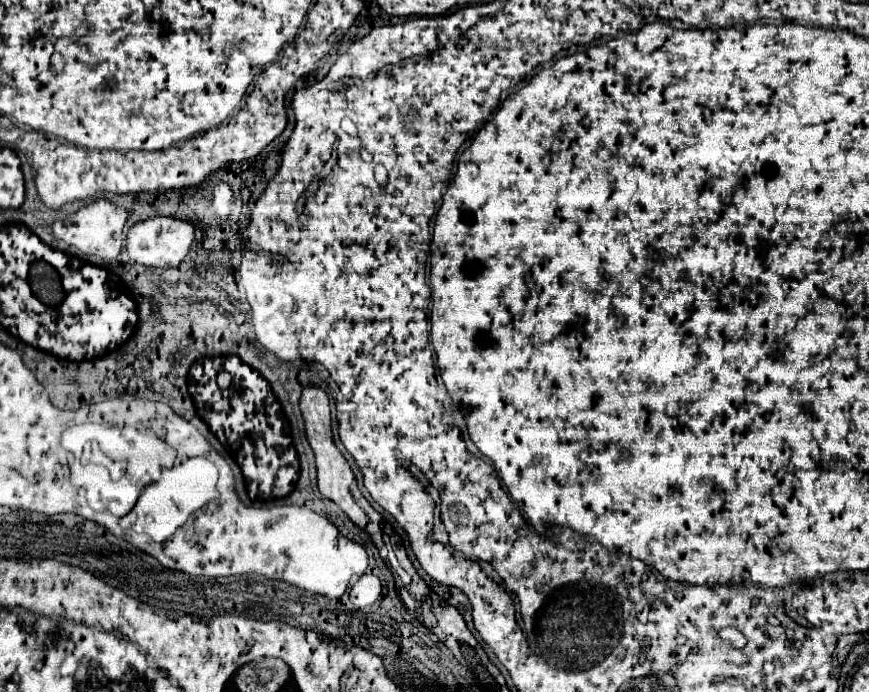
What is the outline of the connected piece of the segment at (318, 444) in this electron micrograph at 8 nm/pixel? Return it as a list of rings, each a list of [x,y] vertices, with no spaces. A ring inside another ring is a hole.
[[[307,385],[303,391],[301,391],[301,401],[299,401],[299,407],[301,407],[301,413],[303,413],[303,419],[305,419],[305,435],[307,435],[307,441],[315,453],[315,463],[317,463],[317,479],[319,479],[319,491],[323,497],[331,499],[333,503],[337,503],[347,515],[349,519],[359,525],[361,529],[365,529],[373,543],[377,545],[381,557],[385,559],[385,563],[389,563],[387,559],[387,549],[385,549],[385,543],[381,539],[381,517],[379,513],[369,505],[369,501],[361,495],[359,487],[357,487],[357,481],[355,481],[355,475],[349,467],[349,463],[345,461],[345,457],[341,455],[341,451],[335,447],[333,443],[333,435],[331,435],[331,413],[329,413],[329,399],[325,395],[325,391],[321,387],[315,387],[315,385]],[[367,513],[371,513],[373,517],[367,519]]]

